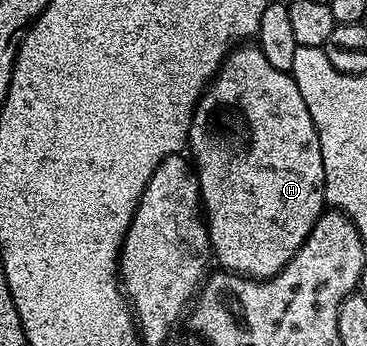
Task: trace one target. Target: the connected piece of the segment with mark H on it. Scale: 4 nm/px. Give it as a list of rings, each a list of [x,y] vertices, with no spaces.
[[[239,44],[232,49],[231,53],[223,59],[223,65],[215,73],[210,86],[207,87],[204,95],[199,100],[199,105],[195,107],[195,114],[191,117],[191,132],[189,135],[189,150],[195,153],[193,157],[193,169],[199,176],[199,195],[203,197],[203,208],[207,219],[207,235],[211,237],[211,248],[214,257],[219,258],[219,262],[224,271],[233,274],[242,274],[249,278],[271,278],[305,244],[313,224],[325,212],[325,164],[321,160],[321,144],[317,136],[317,128],[313,124],[313,116],[309,116],[309,108],[305,108],[305,99],[297,88],[294,78],[285,70],[273,68],[269,60],[265,60],[265,52],[261,52],[258,45],[243,46]]]

